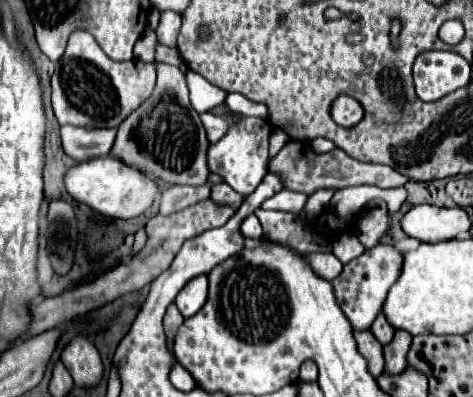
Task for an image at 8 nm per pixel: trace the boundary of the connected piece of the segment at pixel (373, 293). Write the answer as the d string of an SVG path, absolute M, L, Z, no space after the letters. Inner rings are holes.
M376 244L368 248L362 256L344 264L342 274L332 280L336 302L340 302L340 308L346 318L350 318L354 330L368 330L372 326L374 318L382 310L382 302L386 300L390 286L398 280L398 274L402 272L402 258L404 254L392 244Z

